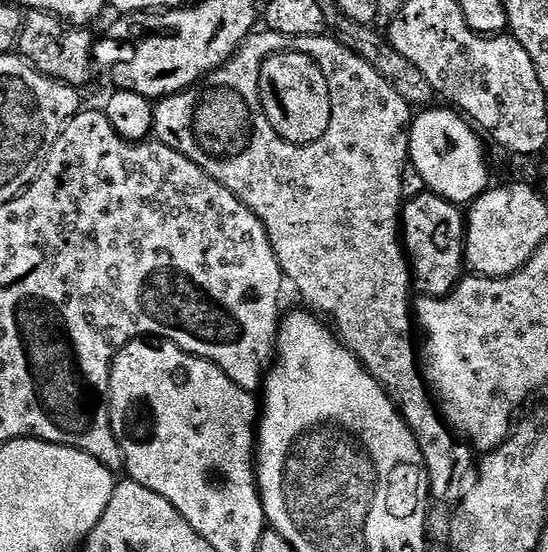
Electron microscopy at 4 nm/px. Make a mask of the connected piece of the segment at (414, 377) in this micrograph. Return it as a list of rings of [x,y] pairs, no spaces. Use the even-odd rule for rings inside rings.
[[[263,30],[263,33],[261,32],[262,31],[252,35],[222,68],[218,68],[218,70],[212,72],[210,76],[204,76],[203,79],[193,85],[192,88],[186,88],[184,92],[176,92],[174,96],[162,97],[162,99],[154,105],[154,139],[160,144],[164,144],[170,148],[176,148],[181,154],[185,154],[187,158],[197,162],[197,164],[208,172],[210,176],[214,177],[215,180],[224,184],[224,186],[267,227],[269,242],[273,246],[273,250],[277,254],[278,259],[289,258],[289,266],[311,270],[311,272],[305,272],[305,274],[307,274],[305,280],[329,278],[329,280],[331,280],[331,294],[333,294],[333,288],[335,288],[335,294],[343,292],[343,296],[347,296],[347,310],[353,310],[351,316],[353,316],[355,322],[359,324],[359,326],[357,326],[357,346],[359,346],[359,349],[357,349],[354,354],[363,364],[364,368],[387,389],[388,396],[390,396],[401,409],[403,419],[406,420],[411,428],[412,434],[415,435],[416,440],[418,440],[419,449],[423,451],[423,467],[430,482],[432,495],[436,499],[438,499],[438,497],[443,498],[450,492],[461,466],[471,465],[472,467],[475,462],[475,457],[473,458],[474,451],[468,447],[466,443],[463,443],[464,445],[459,444],[460,437],[445,423],[444,417],[441,415],[440,409],[437,407],[436,401],[429,391],[429,385],[426,379],[421,375],[421,360],[417,355],[417,340],[415,348],[415,340],[411,337],[411,328],[413,332],[411,272],[413,273],[413,268],[409,263],[409,256],[405,251],[404,241],[401,239],[401,209],[405,204],[405,199],[403,200],[403,171],[409,168],[409,149],[411,146],[410,130],[413,123],[412,105],[407,104],[405,98],[401,98],[401,94],[397,94],[397,90],[393,90],[391,83],[389,83],[369,61],[358,56],[354,48],[346,46],[341,39],[336,38],[334,35],[286,36],[280,32],[274,33],[270,30]],[[297,44],[305,44],[305,48],[311,50],[311,54],[323,62],[323,68],[325,68],[325,72],[327,72],[327,76],[329,76],[329,82],[331,82],[333,86],[345,84],[345,90],[349,90],[349,88],[355,90],[355,94],[353,94],[353,92],[345,92],[345,96],[339,96],[339,132],[331,132],[333,128],[327,124],[323,124],[323,118],[319,118],[319,127],[303,124],[303,118],[301,118],[301,124],[299,124],[299,118],[295,118],[295,108],[291,108],[291,110],[293,110],[293,122],[277,122],[275,111],[267,110],[265,90],[259,90],[259,88],[257,88],[257,72],[259,72],[259,68],[265,66],[263,58],[269,56],[269,54],[273,54],[273,68],[281,66],[281,62],[283,62],[283,66],[287,68],[287,70],[285,70],[285,82],[279,82],[279,80],[273,78],[273,88],[275,88],[275,92],[271,90],[269,96],[271,96],[271,100],[273,100],[273,98],[277,98],[277,94],[281,94],[281,98],[283,98],[283,94],[285,94],[285,104],[289,104],[289,76],[297,76],[297,54],[295,54],[295,52],[289,52],[289,50],[282,50],[282,48],[297,48]]]

